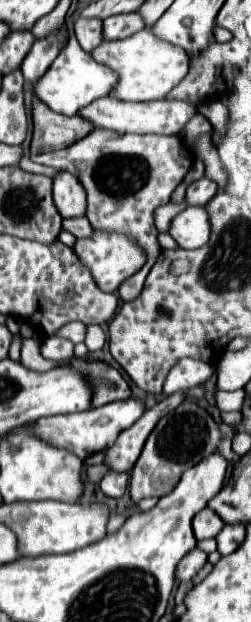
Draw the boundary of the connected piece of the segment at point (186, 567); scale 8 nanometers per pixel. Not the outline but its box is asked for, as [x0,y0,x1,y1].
[177,548,207,582]

